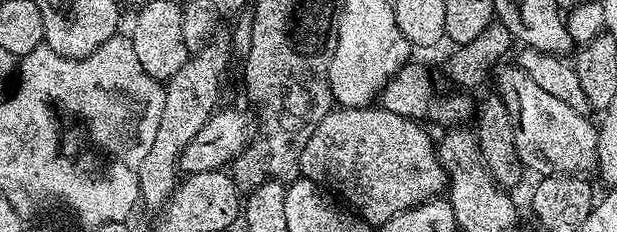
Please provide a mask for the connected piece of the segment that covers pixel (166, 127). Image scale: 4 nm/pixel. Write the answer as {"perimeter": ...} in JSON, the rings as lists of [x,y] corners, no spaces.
{"perimeter":[[[214,39],[203,48],[196,50],[183,67],[165,85],[166,102],[160,116],[159,131],[147,159],[139,163],[140,204],[149,209],[160,210],[169,202],[169,196],[179,184],[179,162],[183,147],[203,131],[210,117],[217,112],[221,97],[221,76],[229,65],[229,45]]]}

